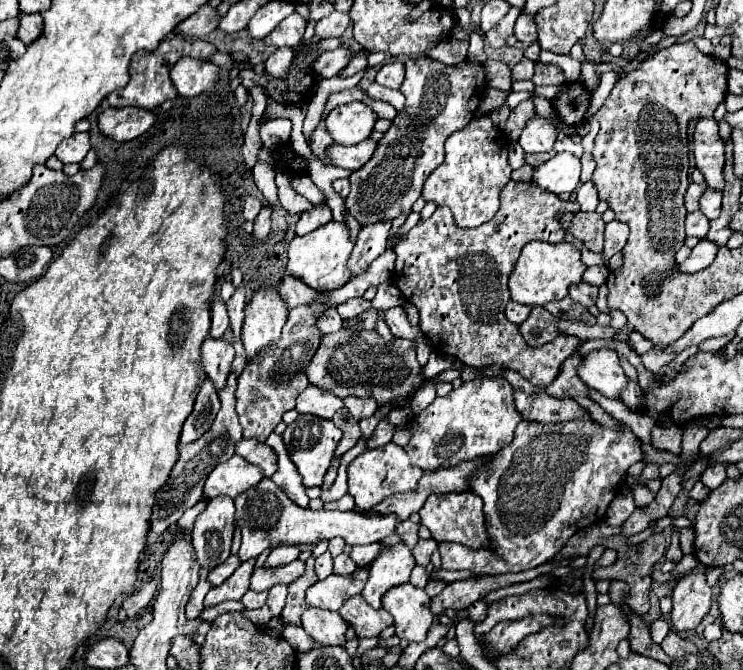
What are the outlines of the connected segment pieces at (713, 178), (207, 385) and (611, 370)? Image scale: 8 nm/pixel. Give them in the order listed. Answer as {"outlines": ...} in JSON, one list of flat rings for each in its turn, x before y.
{"outlines":[[[699,119,695,135,693,135,693,157,695,157,697,169,705,177,705,183,717,191,721,191,725,187,723,151,725,151,725,143,719,137,717,121,715,119]],[[205,379,205,383,201,385,201,391,195,399,195,407,191,411,191,415,187,417,183,431,181,431,181,445,193,443,197,441,205,431,209,431,209,427,213,425,213,419,219,411,219,395,213,387,213,383,209,379]],[[601,347,587,353,577,367,577,375,585,385,597,389,609,399,617,399,629,381,619,365,617,353,609,347]]]}

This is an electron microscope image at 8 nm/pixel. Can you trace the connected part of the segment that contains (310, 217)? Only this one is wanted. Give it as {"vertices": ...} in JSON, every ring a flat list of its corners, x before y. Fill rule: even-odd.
{"vertices":[[317,205,317,207,311,207,309,211,305,211,301,215,301,219,297,221,297,235,305,235,325,223,329,223,333,219,333,213,329,209,329,205]]}

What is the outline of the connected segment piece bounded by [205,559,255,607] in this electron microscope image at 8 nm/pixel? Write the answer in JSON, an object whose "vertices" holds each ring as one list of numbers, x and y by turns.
{"vertices":[[255,559,241,563,241,567,237,567,237,571,225,583,209,589,209,593,205,597,205,607,217,605,217,603,227,601,227,599,239,601,249,591,249,579,253,575,253,569,255,569]]}

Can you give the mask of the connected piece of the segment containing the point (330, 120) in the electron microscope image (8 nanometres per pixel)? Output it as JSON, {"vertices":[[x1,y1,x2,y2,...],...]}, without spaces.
{"vertices":[[361,101,341,105,325,119,327,131,339,145,357,145,369,139,379,115]]}

